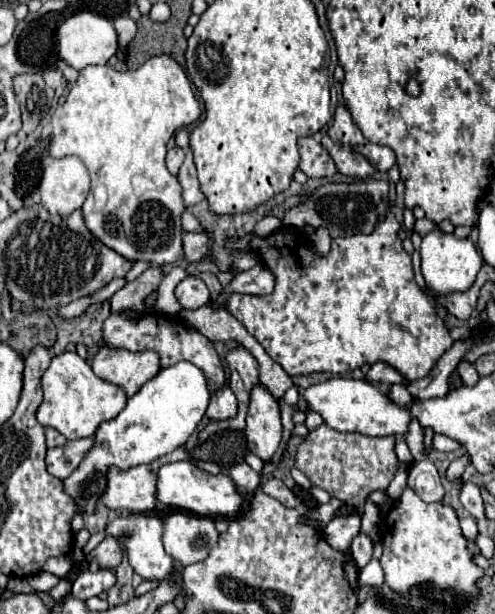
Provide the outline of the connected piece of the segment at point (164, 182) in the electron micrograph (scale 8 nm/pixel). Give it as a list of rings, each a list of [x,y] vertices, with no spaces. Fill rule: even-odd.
[[[156,55],[156,57],[150,57],[144,65],[140,65],[138,69],[134,71],[116,71],[114,67],[110,65],[88,65],[86,69],[80,71],[76,83],[72,85],[68,97],[66,97],[66,103],[56,107],[54,115],[52,115],[52,141],[50,141],[50,147],[48,147],[48,153],[50,157],[54,159],[60,159],[60,157],[68,157],[68,155],[74,155],[78,157],[88,173],[90,173],[90,179],[92,179],[92,185],[90,185],[90,195],[88,199],[84,201],[82,205],[82,215],[84,215],[84,223],[88,225],[90,233],[102,241],[104,245],[108,245],[110,249],[114,249],[116,253],[120,253],[124,259],[128,261],[148,261],[152,265],[166,265],[166,263],[174,263],[180,255],[182,255],[182,223],[180,223],[180,217],[184,213],[184,203],[182,203],[182,189],[180,189],[180,181],[176,175],[168,173],[166,169],[166,163],[164,163],[164,157],[166,157],[166,143],[168,139],[182,127],[198,121],[200,117],[200,105],[190,89],[190,83],[186,79],[186,73],[182,71],[182,67],[170,57],[170,55]]]

